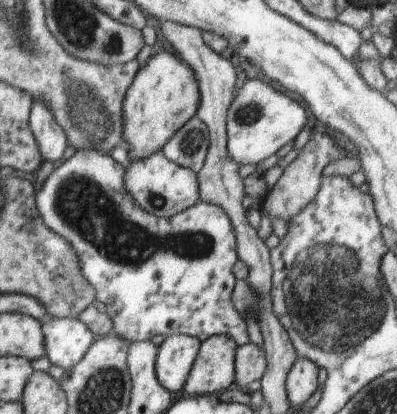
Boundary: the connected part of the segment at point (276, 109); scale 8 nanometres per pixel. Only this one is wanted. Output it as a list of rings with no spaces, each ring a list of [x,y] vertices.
[[[251,78],[237,90],[226,112],[226,149],[233,162],[256,164],[291,142],[305,126],[303,108],[285,93],[273,90],[265,82]]]

